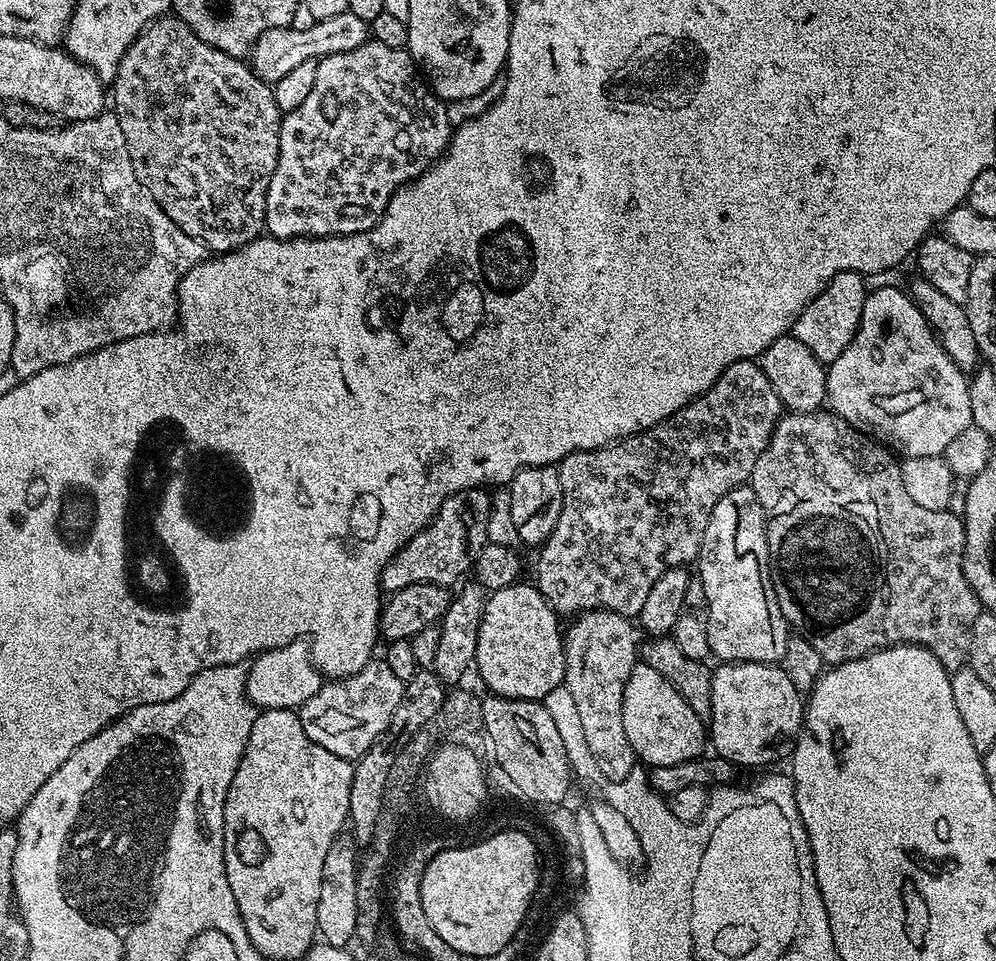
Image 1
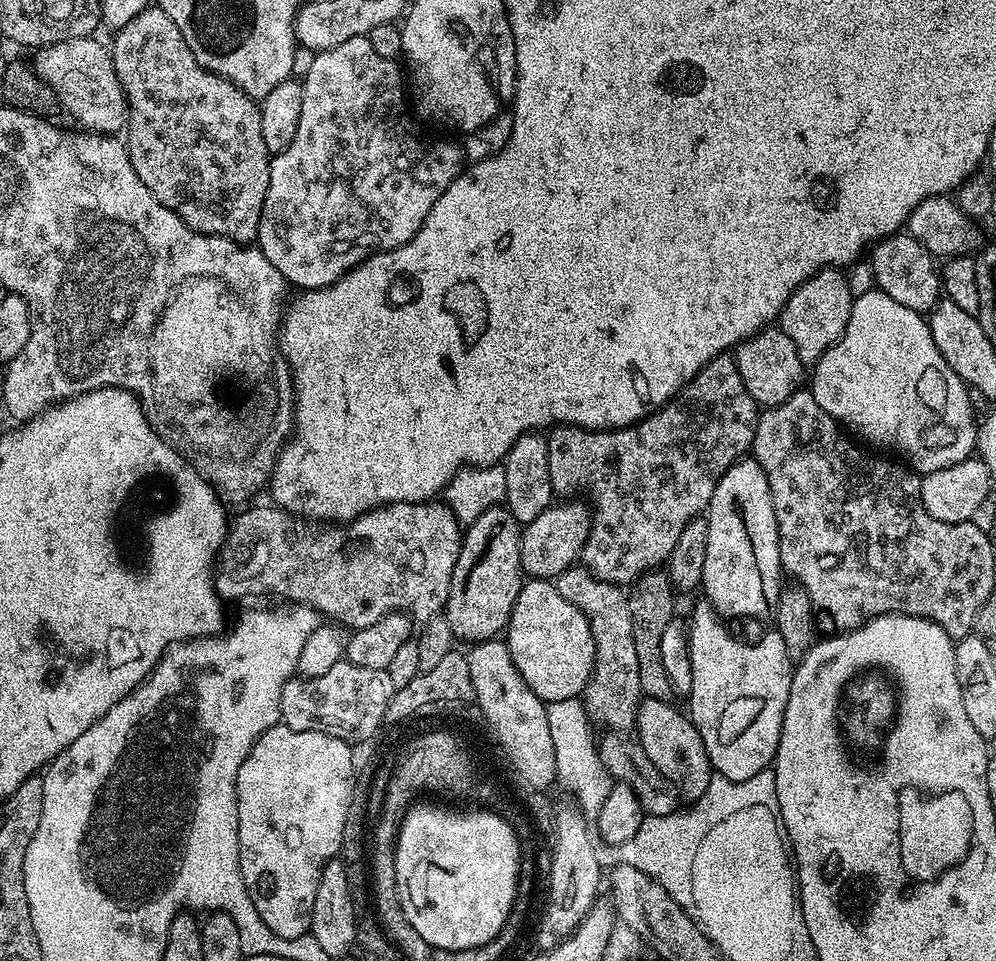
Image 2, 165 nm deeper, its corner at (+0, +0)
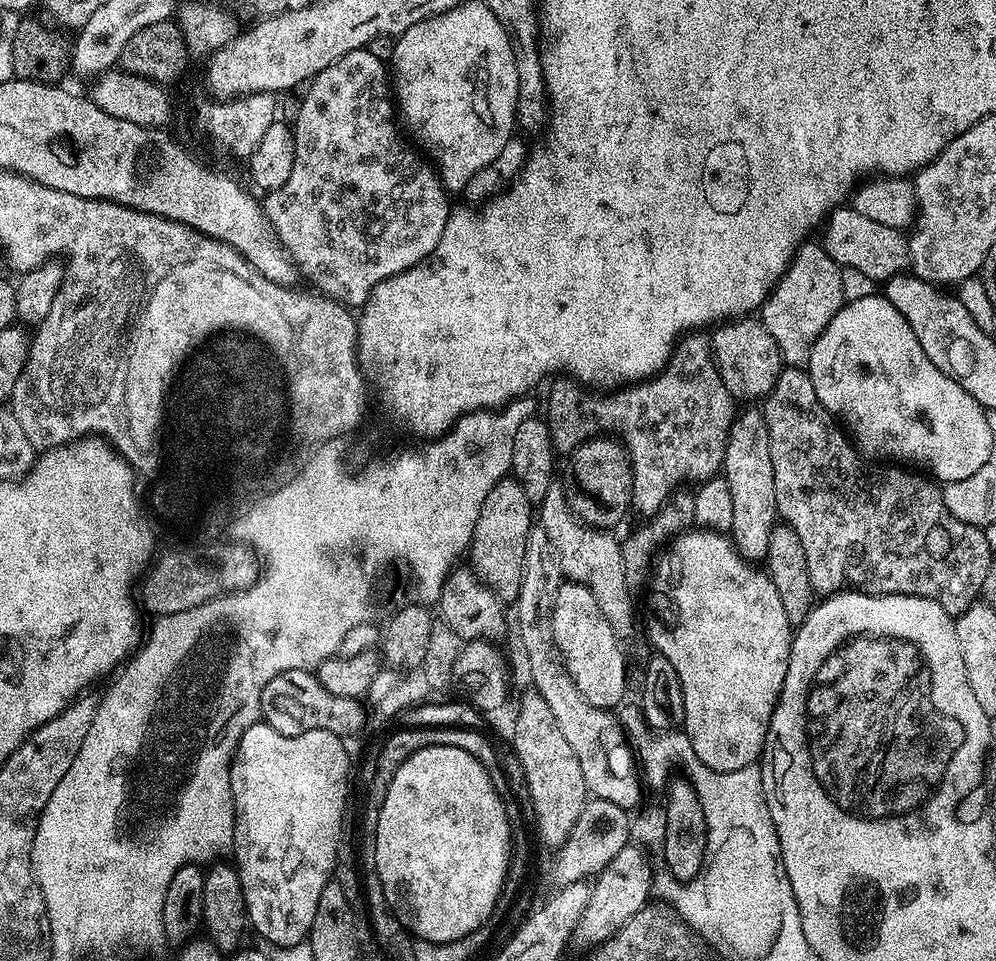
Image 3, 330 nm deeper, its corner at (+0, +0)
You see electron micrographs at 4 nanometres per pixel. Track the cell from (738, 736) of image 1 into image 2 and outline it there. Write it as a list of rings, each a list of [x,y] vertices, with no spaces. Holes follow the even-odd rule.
[[[701,602],[692,612],[692,621],[687,621],[690,666],[694,669],[694,682],[686,694],[687,711],[702,734],[715,775],[745,780],[765,771],[776,759],[794,661],[775,630],[747,644],[731,636],[723,623],[727,624],[707,602]]]

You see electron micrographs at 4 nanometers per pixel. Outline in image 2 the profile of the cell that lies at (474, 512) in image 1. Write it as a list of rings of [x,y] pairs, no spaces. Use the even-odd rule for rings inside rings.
[[[447,503],[386,504],[356,520],[335,526],[304,526],[308,528],[296,528],[297,521],[284,509],[267,507],[245,507],[240,510],[245,512],[234,516],[228,527],[228,539],[214,565],[214,583],[221,601],[240,600],[243,596],[281,596],[288,600],[284,602],[307,605],[348,630],[374,626],[378,618],[391,612],[406,612],[416,622],[443,613],[462,539],[461,521]]]

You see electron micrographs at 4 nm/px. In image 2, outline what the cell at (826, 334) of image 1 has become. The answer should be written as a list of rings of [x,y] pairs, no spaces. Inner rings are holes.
[[[821,268],[784,303],[784,308],[778,317],[778,327],[794,342],[798,350],[798,358],[802,358],[805,366],[815,366],[822,354],[846,330],[846,322],[850,322],[850,310],[854,297],[848,285],[848,277],[839,268]]]

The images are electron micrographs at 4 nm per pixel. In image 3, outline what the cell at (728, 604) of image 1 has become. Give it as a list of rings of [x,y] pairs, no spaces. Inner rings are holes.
[[[748,406],[745,412],[743,409],[732,421],[722,475],[730,486],[734,501],[734,526],[730,539],[745,560],[760,562],[768,549],[770,530],[778,522],[778,513],[774,498],[774,462],[770,462],[766,418],[759,407],[752,407],[756,406]]]

